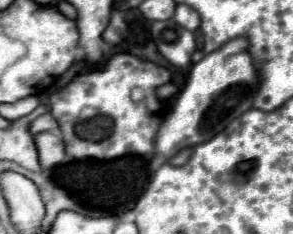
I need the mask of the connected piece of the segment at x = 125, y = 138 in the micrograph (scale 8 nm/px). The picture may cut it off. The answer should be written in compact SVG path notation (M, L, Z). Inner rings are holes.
M129 53L111 57L93 73L75 77L61 93L51 97L51 115L63 133L67 155L77 159L117 159L125 155L153 155L153 133L161 125L163 107L155 97L155 89L169 83L171 75L165 67L141 61ZM141 89L143 97L133 99L133 91Z

